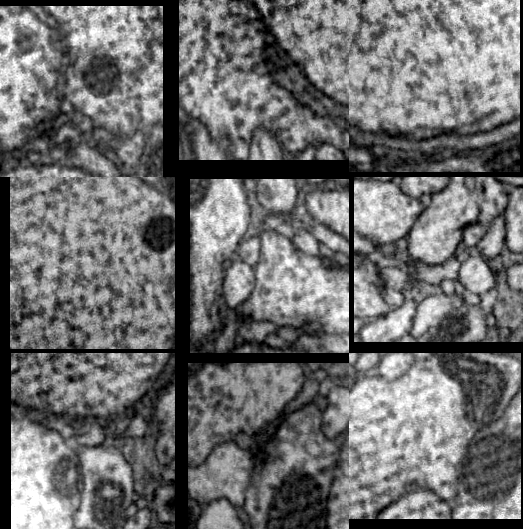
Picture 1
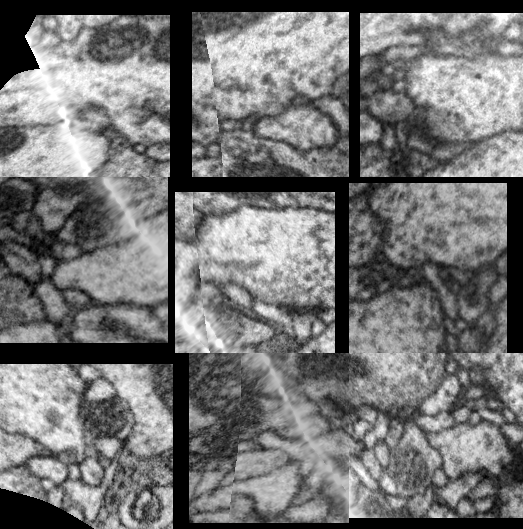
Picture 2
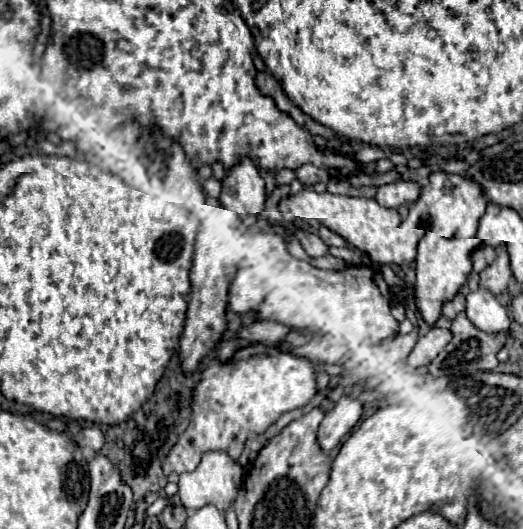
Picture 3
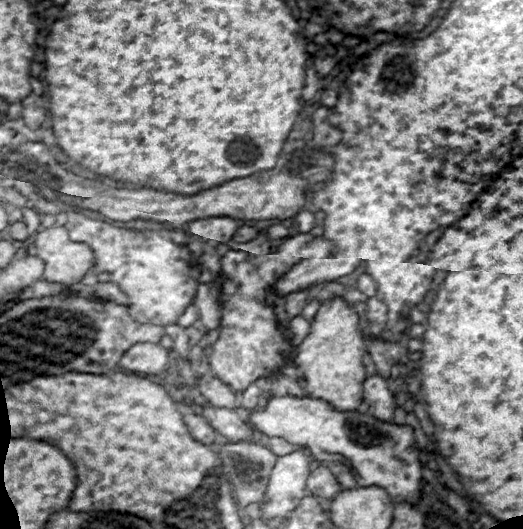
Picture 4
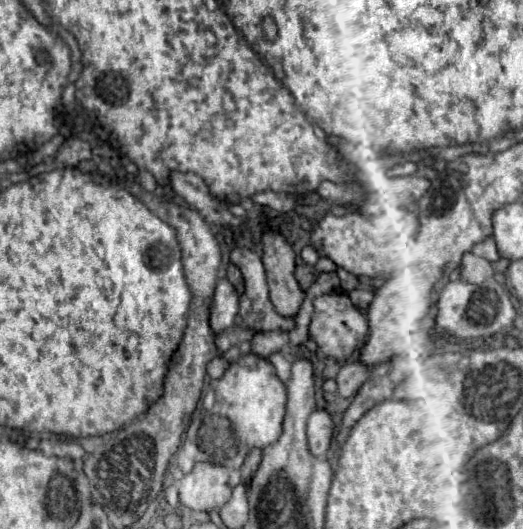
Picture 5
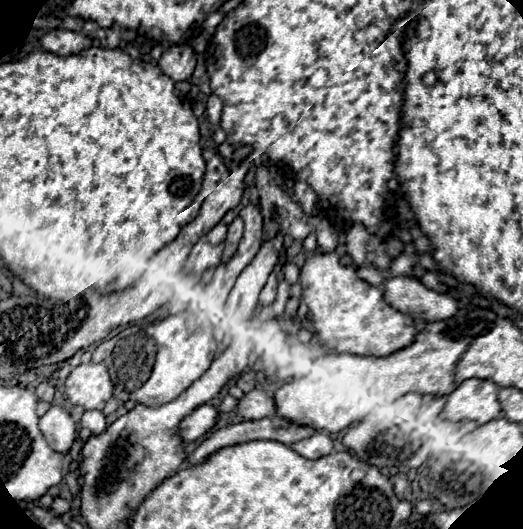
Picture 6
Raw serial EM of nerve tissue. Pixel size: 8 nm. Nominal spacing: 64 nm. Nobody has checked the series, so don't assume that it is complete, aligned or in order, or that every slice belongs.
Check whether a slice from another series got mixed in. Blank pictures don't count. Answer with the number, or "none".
2

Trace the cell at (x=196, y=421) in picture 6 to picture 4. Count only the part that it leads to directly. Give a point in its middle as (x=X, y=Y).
(x=151, y=359)

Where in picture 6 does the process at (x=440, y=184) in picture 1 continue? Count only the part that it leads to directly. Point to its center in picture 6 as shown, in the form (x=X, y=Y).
(x=410, y=296)

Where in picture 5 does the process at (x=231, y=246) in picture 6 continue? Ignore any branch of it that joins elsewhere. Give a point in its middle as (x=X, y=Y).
(x=235, y=277)

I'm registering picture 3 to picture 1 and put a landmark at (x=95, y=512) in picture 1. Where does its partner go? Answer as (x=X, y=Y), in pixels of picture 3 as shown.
(x=98, y=514)

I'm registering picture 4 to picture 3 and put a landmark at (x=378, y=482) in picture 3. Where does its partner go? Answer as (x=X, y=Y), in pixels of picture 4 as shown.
(x=104, y=421)

